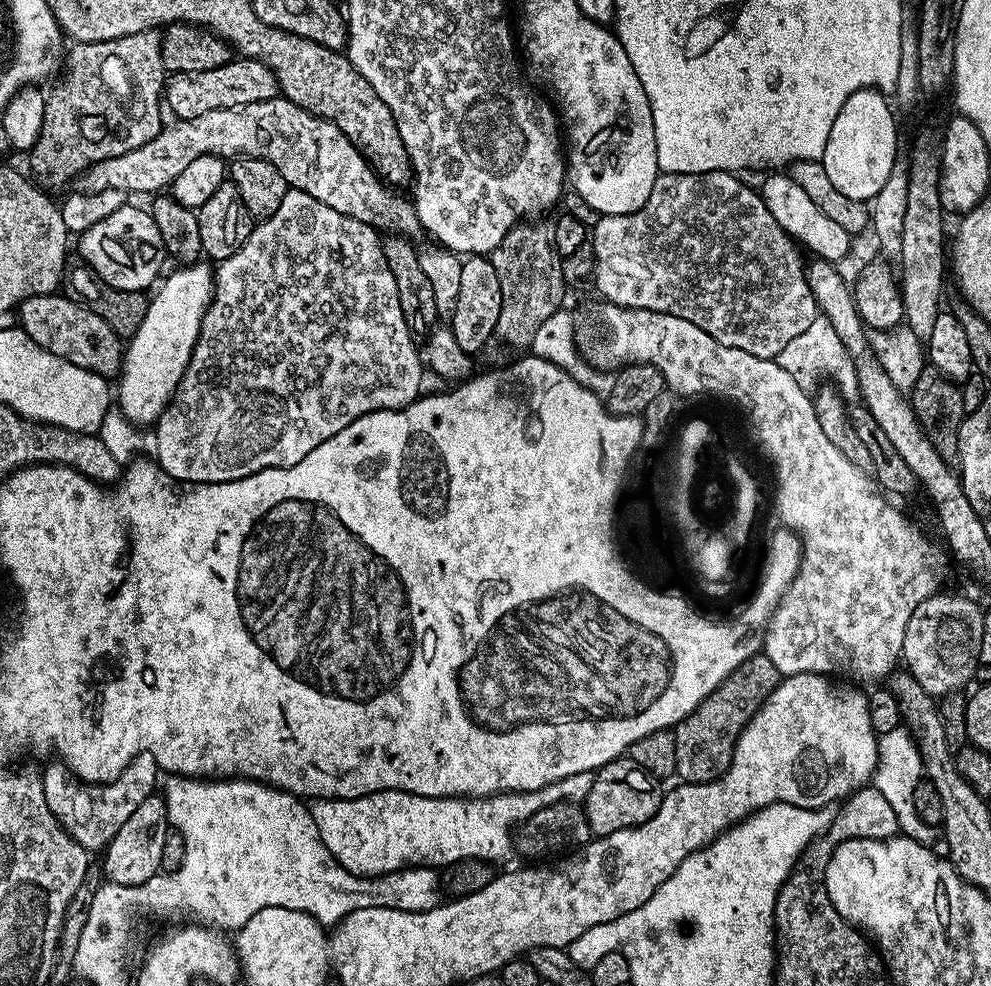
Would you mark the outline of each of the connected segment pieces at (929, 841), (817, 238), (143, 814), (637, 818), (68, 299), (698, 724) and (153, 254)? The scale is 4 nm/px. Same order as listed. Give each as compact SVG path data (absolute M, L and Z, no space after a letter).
M901 724L889 733L880 736L877 744L879 762L876 763L876 772L872 779L873 787L881 790L886 802L893 807L894 814L898 817L900 832L903 835L929 846L935 845L934 842L941 839L941 831L935 825L922 822L914 806L915 787L924 778L923 760L915 737L905 725Z
M768 174L765 176L768 177L765 178L764 185L759 185L758 188L760 197L766 202L770 214L774 214L778 226L782 226L782 230L787 232L797 245L805 249L808 247L813 252L811 255L821 260L835 262L846 255L851 248L852 236L846 230L842 230L842 226L838 226L834 218L822 214L822 210L814 206L810 194L806 194L806 190L802 190L802 186L798 186L798 182L794 182L791 175Z
M153 794L146 798L146 802L142 802L142 806L138 806L138 810L130 814L130 818L126 818L122 830L118 830L107 848L103 849L103 879L109 884L133 888L158 875L162 862L162 846L165 845L169 827L163 795Z
M627 758L611 760L601 766L594 775L594 786L590 786L590 794L582 802L593 837L603 838L618 830L636 828L649 820L664 801L660 784L661 781L642 770L638 762Z
M60 295L35 296L23 300L18 305L18 326L50 354L74 366L97 372L102 377L115 377L124 362L125 345L122 337L95 310L71 295Z
M763 654L751 656L740 668L734 669L681 724L676 725L676 776L685 784L705 784L727 772L742 730L780 685L781 679L778 667Z
M125 206L114 210L110 218L102 218L90 230L79 233L80 252L84 255L83 263L109 289L121 292L144 292L158 280L159 266L166 255L162 234L154 222L151 211Z

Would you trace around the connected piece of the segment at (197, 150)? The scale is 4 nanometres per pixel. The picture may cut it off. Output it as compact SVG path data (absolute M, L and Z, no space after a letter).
M280 94L266 102L206 110L206 114L198 114L193 120L176 120L169 128L161 127L160 133L138 146L138 150L90 166L76 177L74 184L82 192L113 188L125 194L160 194L194 158L203 156L218 156L228 162L242 156L262 158L278 166L278 174L286 178L289 189L310 194L310 198L330 206L330 210L338 210L338 214L346 214L384 234L409 238L421 235L415 203L392 196L393 189L373 171L364 153L338 126L302 110L302 106Z

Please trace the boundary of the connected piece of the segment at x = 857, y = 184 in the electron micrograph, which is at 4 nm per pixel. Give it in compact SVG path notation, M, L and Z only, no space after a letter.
M863 88L846 98L838 118L834 118L822 163L826 178L830 178L846 198L871 202L882 190L886 178L890 178L890 170L894 170L898 158L896 120L892 117L893 105L887 102L890 100L885 93Z

